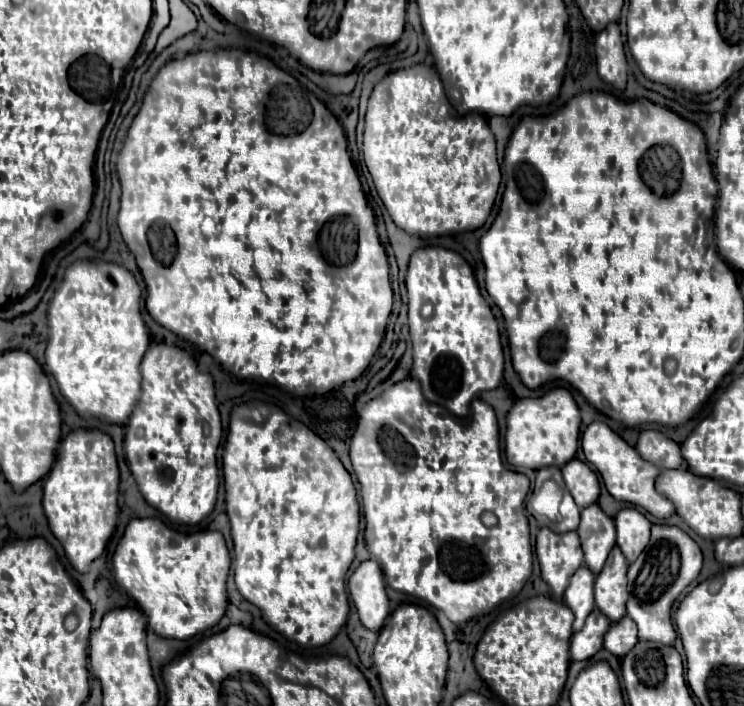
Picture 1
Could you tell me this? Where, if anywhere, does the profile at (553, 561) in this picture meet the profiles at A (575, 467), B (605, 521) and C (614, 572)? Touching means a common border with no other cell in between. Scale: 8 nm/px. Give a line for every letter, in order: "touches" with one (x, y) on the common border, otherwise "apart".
A: apart
B: touches (580, 546)
C: apart

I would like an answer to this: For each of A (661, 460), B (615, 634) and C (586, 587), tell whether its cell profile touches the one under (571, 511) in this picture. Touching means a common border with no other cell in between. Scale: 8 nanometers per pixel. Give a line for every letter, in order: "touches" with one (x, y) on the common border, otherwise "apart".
A: apart
B: apart
C: apart

